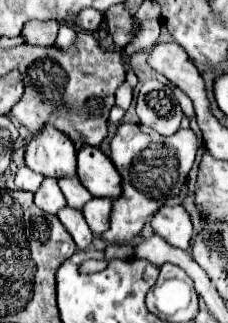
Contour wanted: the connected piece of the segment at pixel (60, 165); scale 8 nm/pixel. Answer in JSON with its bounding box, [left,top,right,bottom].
[25,124,77,178]

